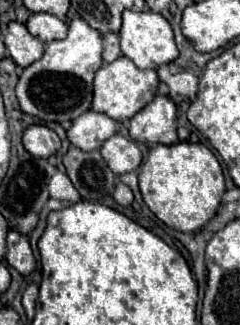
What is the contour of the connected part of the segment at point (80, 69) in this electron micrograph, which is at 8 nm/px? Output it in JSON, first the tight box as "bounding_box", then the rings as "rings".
{"bounding_box":[16,18,102,122],"rings":[[[74,18],[68,24],[68,36],[64,40],[48,42],[44,48],[44,56],[40,60],[36,60],[34,64],[30,64],[28,68],[24,68],[22,76],[19,77],[16,96],[18,96],[22,112],[26,112],[38,120],[44,120],[44,122],[72,122],[72,120],[76,120],[80,114],[90,110],[92,96],[94,96],[92,82],[94,82],[94,74],[100,66],[102,66],[102,34],[98,30],[90,28],[86,20]]]}

